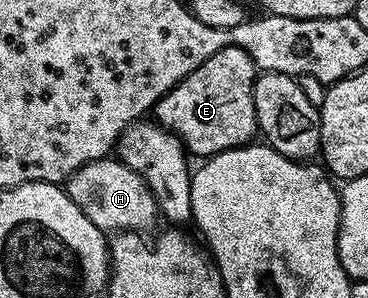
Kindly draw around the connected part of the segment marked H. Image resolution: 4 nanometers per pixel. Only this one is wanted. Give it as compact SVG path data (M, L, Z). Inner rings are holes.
M116 157L96 159L73 172L63 184L63 189L87 213L87 218L98 229L106 233L127 231L144 232L159 219L157 198L139 173L135 173L126 163Z

